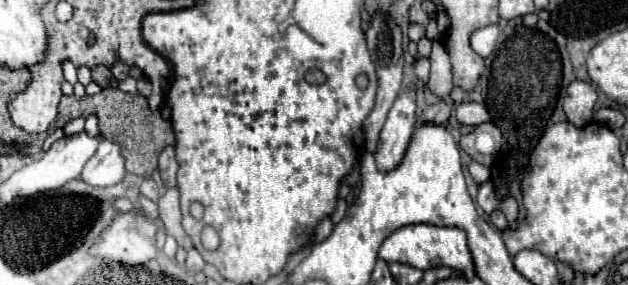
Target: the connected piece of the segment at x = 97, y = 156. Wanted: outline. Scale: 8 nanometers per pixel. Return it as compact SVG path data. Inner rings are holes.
M102 139L98 151L88 159L78 179L88 185L108 187L122 181L124 177L126 177L126 169L118 145Z

